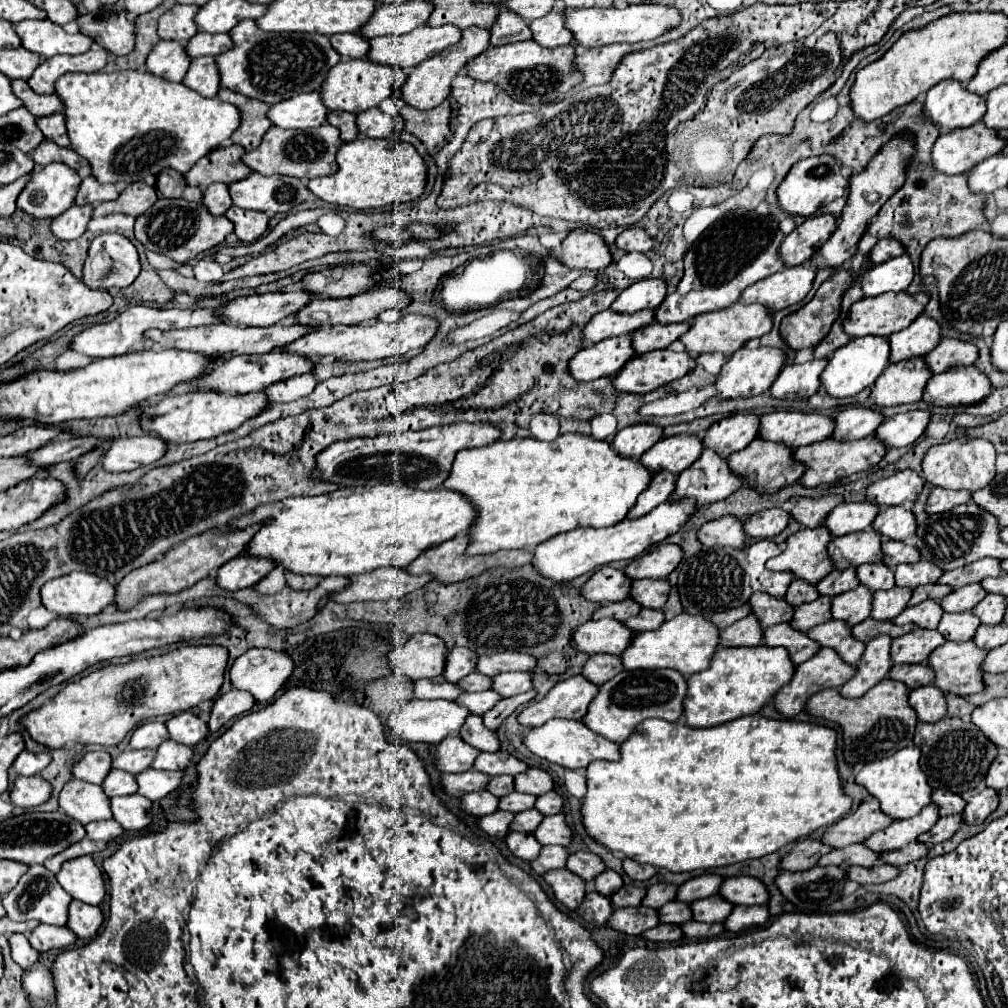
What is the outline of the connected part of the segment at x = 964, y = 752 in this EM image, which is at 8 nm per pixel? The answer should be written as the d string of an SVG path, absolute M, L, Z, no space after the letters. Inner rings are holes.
M944 716L934 724L918 722L914 744L918 742L922 746L920 766L928 776L930 786L950 792L966 792L970 788L982 786L990 762L994 762L994 758L998 756L998 748L978 730L978 726L952 716Z

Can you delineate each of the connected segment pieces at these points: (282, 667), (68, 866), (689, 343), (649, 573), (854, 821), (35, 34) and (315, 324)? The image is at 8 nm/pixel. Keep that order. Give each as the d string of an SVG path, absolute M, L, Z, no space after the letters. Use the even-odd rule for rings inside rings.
M252 648L232 664L230 680L236 690L250 692L258 702L272 702L292 672L294 662L286 652Z
M80 856L64 862L56 878L72 898L88 904L100 904L108 892L104 874L92 856Z
M736 302L734 306L728 306L718 312L708 312L702 316L692 318L692 326L686 334L680 336L680 342L686 346L686 352L690 354L708 354L708 352L720 352L720 354L734 354L738 348L742 348L748 340L760 338L772 328L772 318L760 304L742 304Z
M660 544L654 552L642 554L632 560L624 572L634 580L642 578L660 578L664 580L684 558L684 550L678 544Z
M868 798L866 802L860 804L860 808L836 824L832 824L824 836L822 842L834 846L834 848L844 848L856 842L864 842L870 838L874 832L888 828L894 822L894 818L882 814L882 808L878 806L876 798Z
M26 20L16 24L16 32L22 38L22 46L44 58L56 54L82 54L94 44L86 34L68 34L62 26L50 20Z
M372 290L372 292L366 292L366 294L358 294L358 296L350 296L350 298L338 298L338 300L330 300L330 298L314 298L312 302L308 302L302 310L298 310L298 314L294 314L294 322L296 324L302 324L302 326L310 326L310 328L320 328L320 326L336 326L336 324L354 324L354 322L340 322L340 320L362 320L360 324L364 322L370 322L370 320L376 320L380 312L384 310L402 310L408 306L408 298L402 290Z

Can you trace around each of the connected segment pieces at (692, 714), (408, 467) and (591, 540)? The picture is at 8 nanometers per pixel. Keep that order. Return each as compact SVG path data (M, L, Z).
M730 646L718 648L710 668L688 676L684 722L692 728L712 728L762 710L774 694L794 676L794 662L780 646Z
M450 424L434 426L420 432L378 434L374 438L350 438L330 444L316 456L314 478L332 482L336 486L376 486L402 484L418 490L436 490L448 476L452 460L458 450L478 448L496 442L500 430L492 424Z
M692 500L664 502L658 508L654 508L652 512L648 512L646 516L636 518L636 520L622 520L622 522L618 522L614 526L606 526L606 528L570 530L570 532L558 534L558 536L538 544L530 564L544 578L550 578L554 582L568 582L598 566L604 566L604 564L610 564L616 560L636 558L650 544L660 542L666 536L674 534L690 518L690 514L694 514L694 510L696 510L696 506Z

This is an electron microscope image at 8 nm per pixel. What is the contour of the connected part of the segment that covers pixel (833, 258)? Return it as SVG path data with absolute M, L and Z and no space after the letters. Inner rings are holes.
M902 134L902 138L894 138L890 140L880 152L878 156L868 164L868 168L862 174L854 174L850 176L850 198L842 210L840 222L836 232L830 236L828 242L822 244L822 250L818 250L818 254L814 254L808 264L814 266L814 270L824 270L824 268L838 268L842 266L848 258L852 258L858 250L858 240L862 238L862 234L866 232L870 218L874 214L878 214L878 210L882 208L882 204L890 198L890 194L894 194L902 182L904 182L904 170L906 164L910 160L910 156L914 154L914 144L910 142L912 138Z

